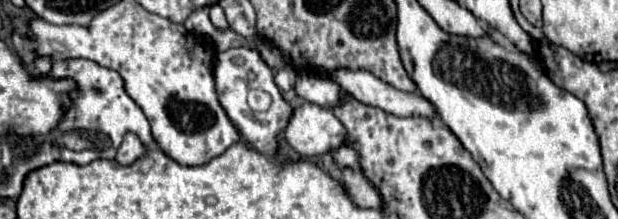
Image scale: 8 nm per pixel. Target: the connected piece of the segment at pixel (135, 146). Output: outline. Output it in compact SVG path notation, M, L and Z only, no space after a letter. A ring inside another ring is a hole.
M126 133L126 135L124 135L124 141L122 141L120 149L118 149L116 161L118 161L120 165L132 165L138 157L144 155L144 151L146 151L146 147L144 147L144 143L138 139L138 135Z

